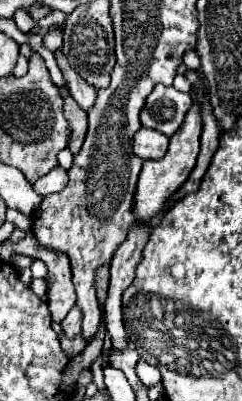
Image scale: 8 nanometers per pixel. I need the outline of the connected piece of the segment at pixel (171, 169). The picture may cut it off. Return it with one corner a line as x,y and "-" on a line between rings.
197,99
193,101
189,113
185,115
183,125
179,127
177,135
171,137
169,141
169,151
165,153
165,159
157,159
157,161
149,161
143,163
143,171
141,171
141,179
137,183
137,195
135,195
135,215
137,221
151,221
153,217
157,217
163,211
163,205
169,201
169,197
183,185
183,181
189,177
189,173
195,167
197,161
197,153
199,153
199,137
201,137
201,129
203,129
203,121
201,121
201,105
197,103

